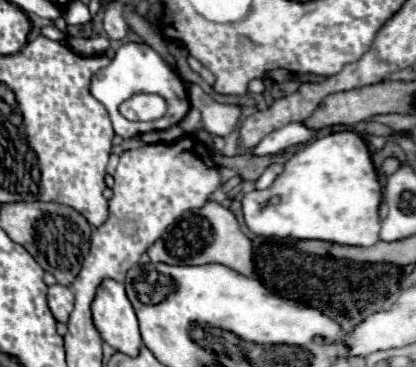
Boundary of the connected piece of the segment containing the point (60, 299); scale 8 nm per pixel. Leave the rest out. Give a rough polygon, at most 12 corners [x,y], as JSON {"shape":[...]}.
{"shape":[[56,283],[48,289],[48,305],[56,321],[68,323],[74,293]]}

